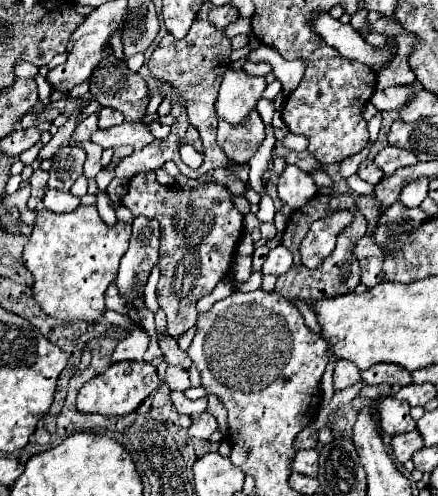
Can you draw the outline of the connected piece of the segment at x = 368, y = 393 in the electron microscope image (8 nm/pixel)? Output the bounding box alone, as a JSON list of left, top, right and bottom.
[359,384,393,400]

